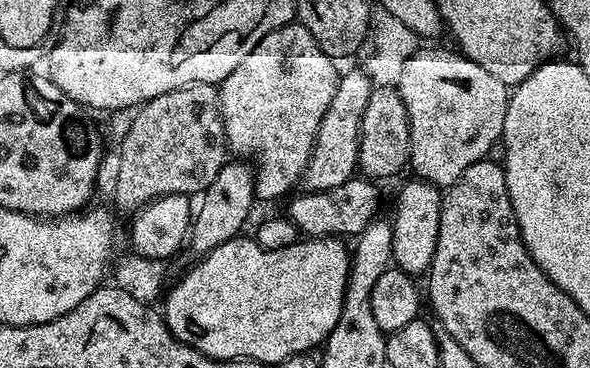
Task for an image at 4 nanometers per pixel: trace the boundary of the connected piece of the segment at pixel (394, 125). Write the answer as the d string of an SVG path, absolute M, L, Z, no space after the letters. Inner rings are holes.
M393 85L371 89L368 105L364 108L364 120L360 120L360 152L358 170L371 180L390 178L403 169L410 161L410 129L408 128L408 108Z

